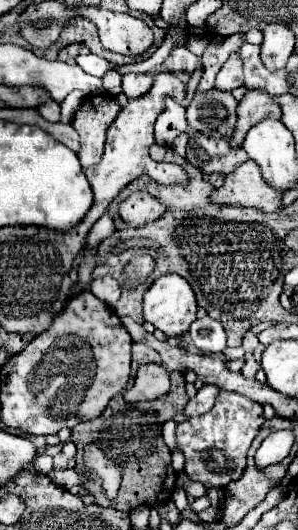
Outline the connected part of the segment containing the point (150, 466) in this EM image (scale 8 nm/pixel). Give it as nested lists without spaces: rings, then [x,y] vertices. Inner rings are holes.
[[[171,372],[171,388],[165,396],[153,400],[153,402],[139,402],[133,406],[125,406],[123,396],[115,396],[115,400],[109,402],[105,412],[89,422],[83,422],[73,428],[71,442],[77,446],[77,472],[85,470],[83,460],[83,448],[85,444],[95,442],[109,458],[113,458],[117,464],[123,466],[123,482],[119,488],[119,494],[109,500],[101,492],[101,500],[97,500],[101,506],[111,506],[117,510],[133,510],[135,506],[155,506],[163,500],[165,488],[169,488],[169,498],[175,490],[175,470],[171,470],[171,452],[163,440],[155,440],[161,436],[163,422],[171,420],[175,414],[181,414],[189,396],[185,392],[185,380],[181,372]]]

